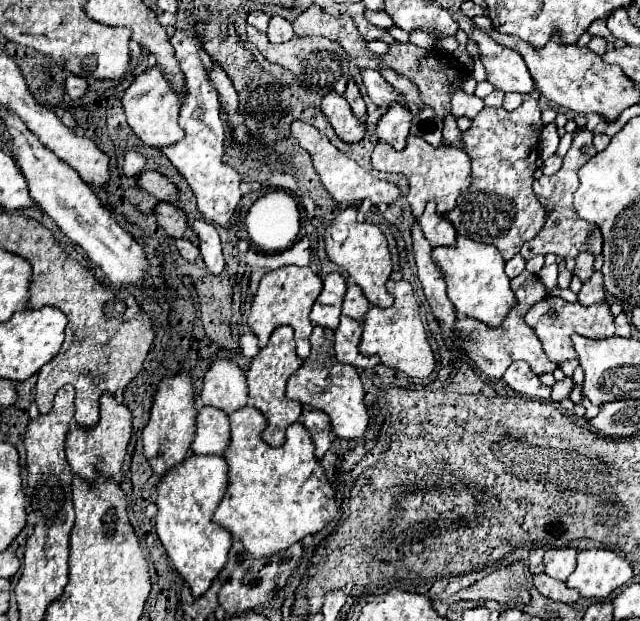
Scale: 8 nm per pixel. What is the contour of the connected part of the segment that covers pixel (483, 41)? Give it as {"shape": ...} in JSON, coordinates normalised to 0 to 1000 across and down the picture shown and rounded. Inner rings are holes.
{"shape":[[[741,50],[725,53],[750,76],[750,98],[759,111],[763,134],[781,147],[806,147],[816,153],[834,147],[834,130],[822,111],[822,101],[803,79],[778,72],[763,56],[747,56]]]}

